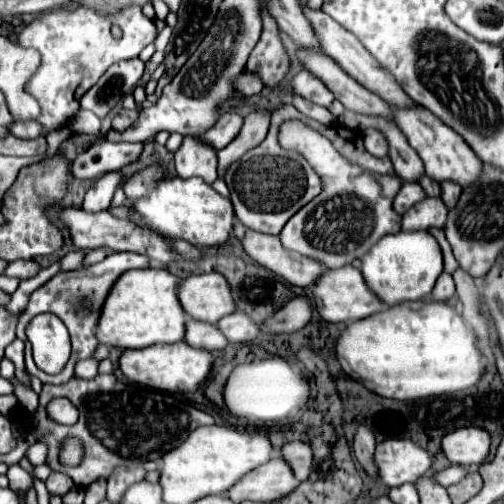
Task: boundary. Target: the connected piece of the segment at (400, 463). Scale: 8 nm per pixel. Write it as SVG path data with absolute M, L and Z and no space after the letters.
M387 439L377 445L375 461L379 479L389 487L415 483L431 469L431 455L409 439Z

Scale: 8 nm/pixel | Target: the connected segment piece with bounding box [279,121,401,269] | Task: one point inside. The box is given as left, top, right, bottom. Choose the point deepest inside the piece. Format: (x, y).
(355, 209)

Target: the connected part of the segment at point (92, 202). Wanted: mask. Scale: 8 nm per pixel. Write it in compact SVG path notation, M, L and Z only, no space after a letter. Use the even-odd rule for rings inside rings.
M113 171L113 173L107 173L103 175L101 179L97 179L97 183L87 191L85 195L85 201L83 201L83 211L87 213L99 213L99 211L105 211L113 199L113 193L117 189L121 181L121 173L119 171Z

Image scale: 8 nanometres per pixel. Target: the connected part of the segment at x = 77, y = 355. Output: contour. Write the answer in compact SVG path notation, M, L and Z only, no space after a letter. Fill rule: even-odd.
M111 253L101 263L95 263L91 267L83 267L81 271L61 271L53 279L49 279L45 285L41 285L37 291L33 291L31 297L29 297L29 305L21 313L19 323L17 323L17 337L25 343L25 365L27 365L27 371L33 377L39 377L41 383L51 383L51 385L61 385L61 383L67 383L69 379L73 379L77 361L93 357L95 349L99 347L97 323L101 319L101 311L103 311L105 299L109 297L117 277L121 277L121 273L125 273L129 269L143 269L147 265L149 265L149 257L145 257L145 255L139 255L139 253ZM39 313L55 313L61 321L65 321L65 325L69 329L69 335L71 335L71 343L73 343L71 359L69 359L69 363L65 365L65 369L59 375L39 373L39 367L33 363L32 346L27 341L27 337L25 337L25 325Z

